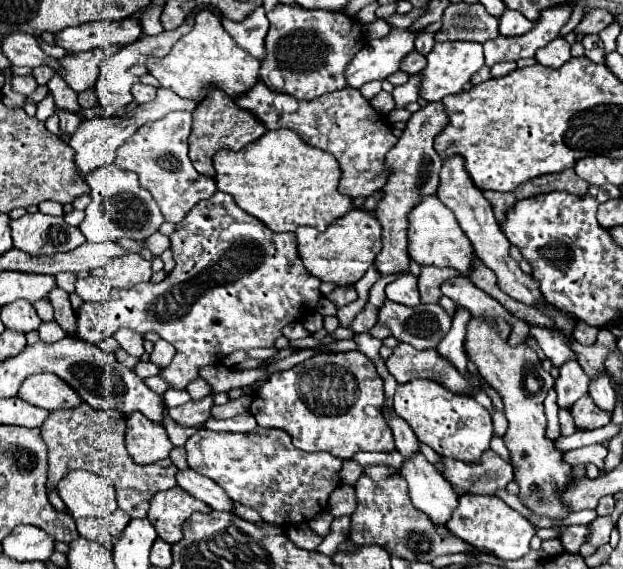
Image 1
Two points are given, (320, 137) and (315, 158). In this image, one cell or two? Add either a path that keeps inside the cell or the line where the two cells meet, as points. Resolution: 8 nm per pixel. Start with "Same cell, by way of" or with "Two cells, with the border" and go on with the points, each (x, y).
Two cells, with the border (282, 129), (296, 131), (303, 138), (304, 142), (308, 142), (308, 144), (314, 145), (323, 151), (328, 151), (335, 157), (341, 170), (339, 190)

